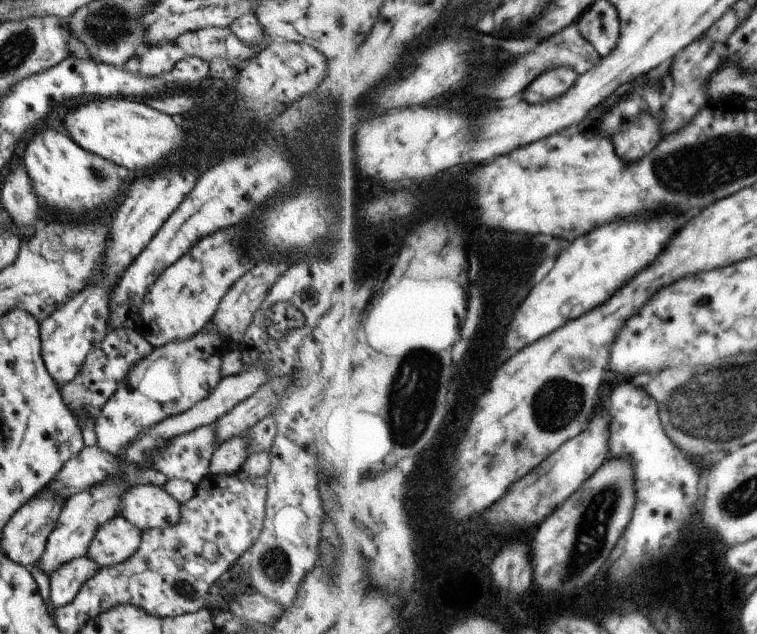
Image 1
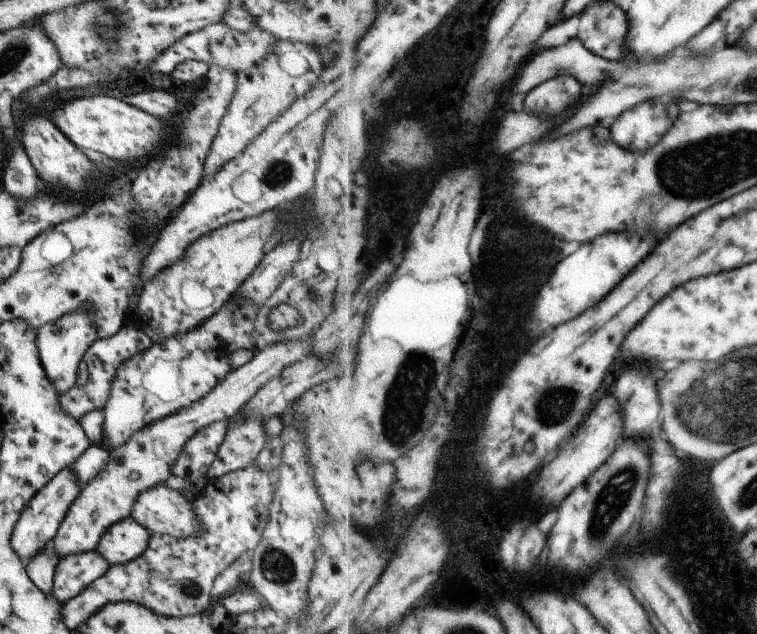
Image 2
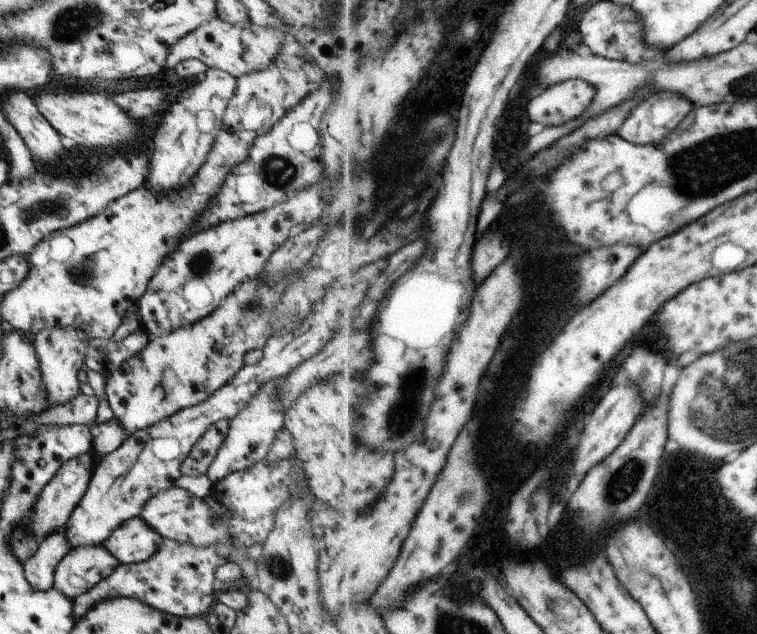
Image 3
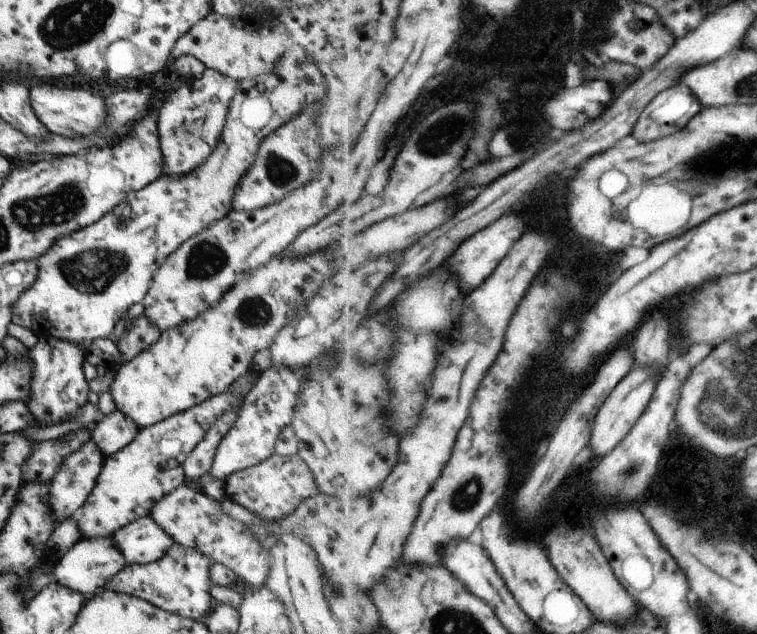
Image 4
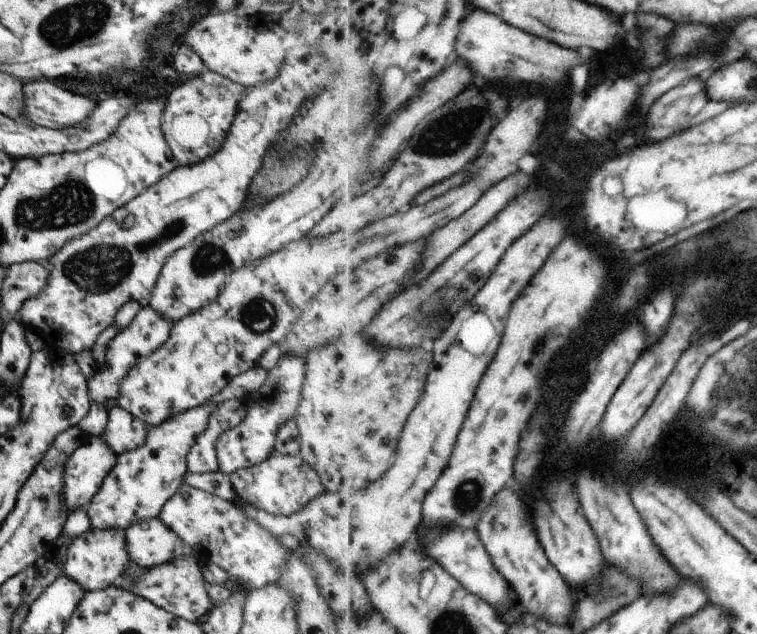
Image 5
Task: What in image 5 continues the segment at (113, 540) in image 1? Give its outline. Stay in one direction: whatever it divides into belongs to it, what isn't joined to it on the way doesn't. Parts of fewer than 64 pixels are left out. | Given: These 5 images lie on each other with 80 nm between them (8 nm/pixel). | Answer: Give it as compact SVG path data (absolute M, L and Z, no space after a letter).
M159 517L134 522L123 530L129 561L142 569L158 567L183 557L197 559L187 546Z

